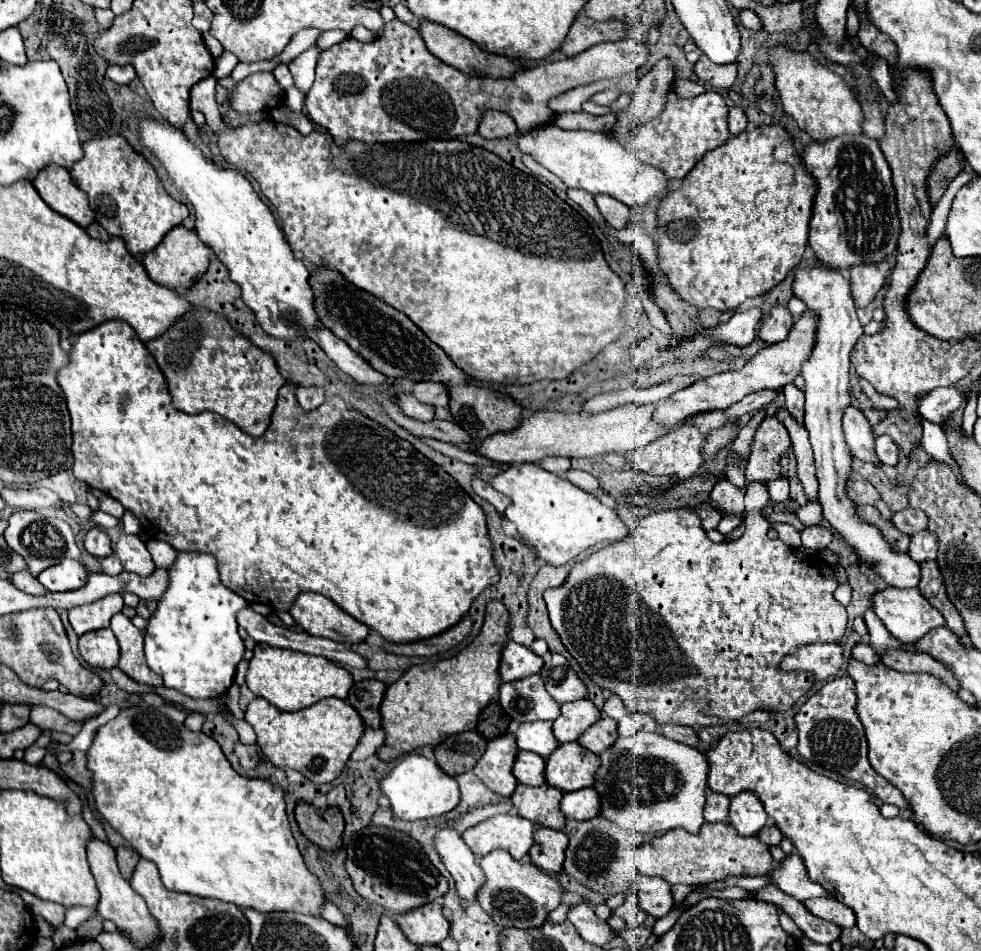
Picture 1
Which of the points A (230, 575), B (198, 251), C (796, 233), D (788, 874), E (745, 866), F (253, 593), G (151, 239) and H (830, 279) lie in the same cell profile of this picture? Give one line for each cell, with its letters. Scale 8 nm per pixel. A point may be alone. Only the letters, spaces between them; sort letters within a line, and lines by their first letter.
A F
B
C
D
E
G
H

